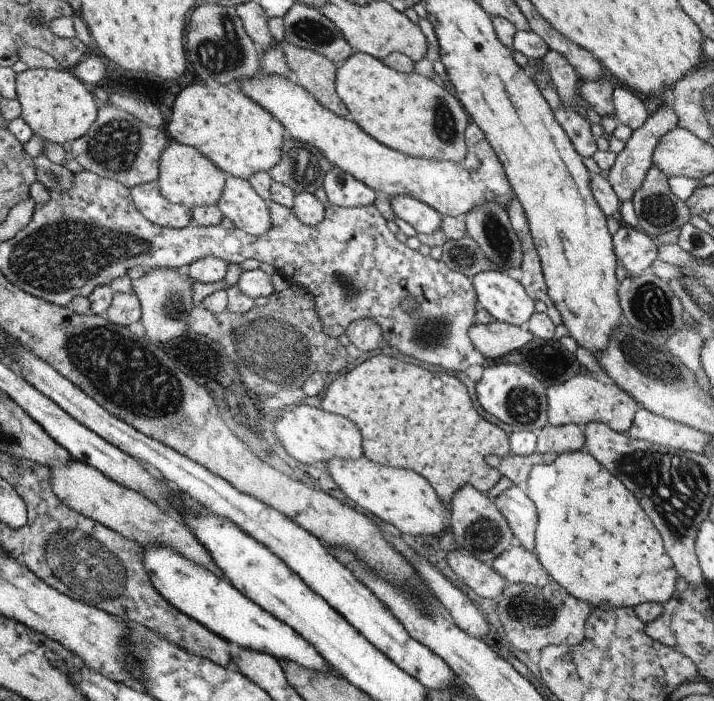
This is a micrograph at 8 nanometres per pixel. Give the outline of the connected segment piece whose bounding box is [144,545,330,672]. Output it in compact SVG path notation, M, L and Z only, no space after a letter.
M155 545L144 548L145 569L148 570L155 589L171 606L186 614L189 619L195 619L213 634L219 635L228 642L236 643L244 649L268 654L276 660L296 662L310 670L330 671L330 666L320 656L316 647L290 626L280 622L274 615L248 599L228 580L214 574L207 567L192 562L190 558L186 558L184 554L178 554L168 546Z

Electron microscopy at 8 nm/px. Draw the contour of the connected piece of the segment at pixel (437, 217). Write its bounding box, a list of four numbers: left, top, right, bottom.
[390,196,444,234]

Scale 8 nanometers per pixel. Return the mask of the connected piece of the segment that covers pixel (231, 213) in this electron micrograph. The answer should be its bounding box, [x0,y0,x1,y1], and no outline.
[217,176,272,236]

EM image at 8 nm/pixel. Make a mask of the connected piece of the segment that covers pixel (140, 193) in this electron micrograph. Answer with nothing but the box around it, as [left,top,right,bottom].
[131,181,190,229]

